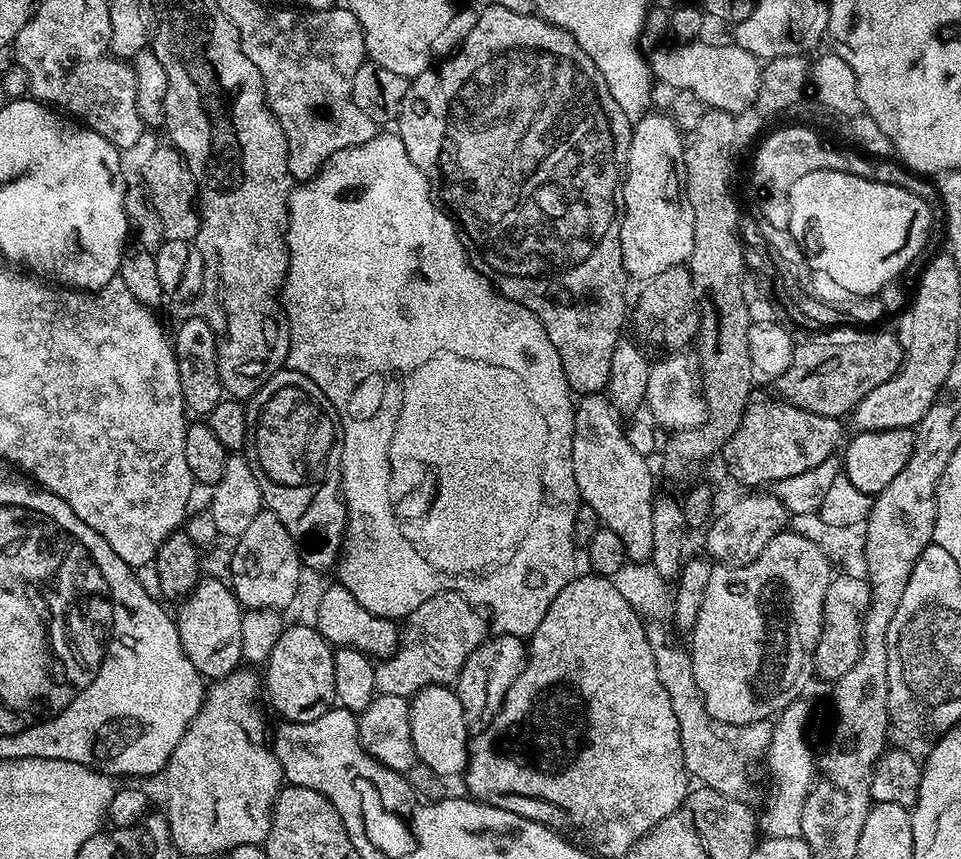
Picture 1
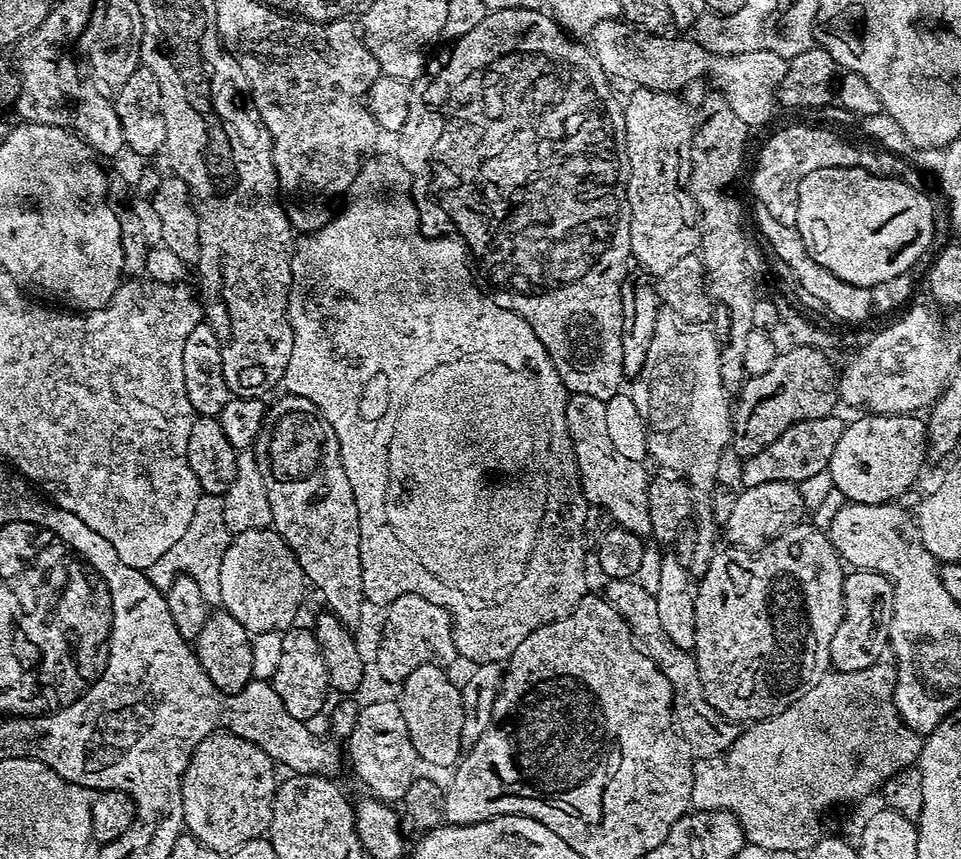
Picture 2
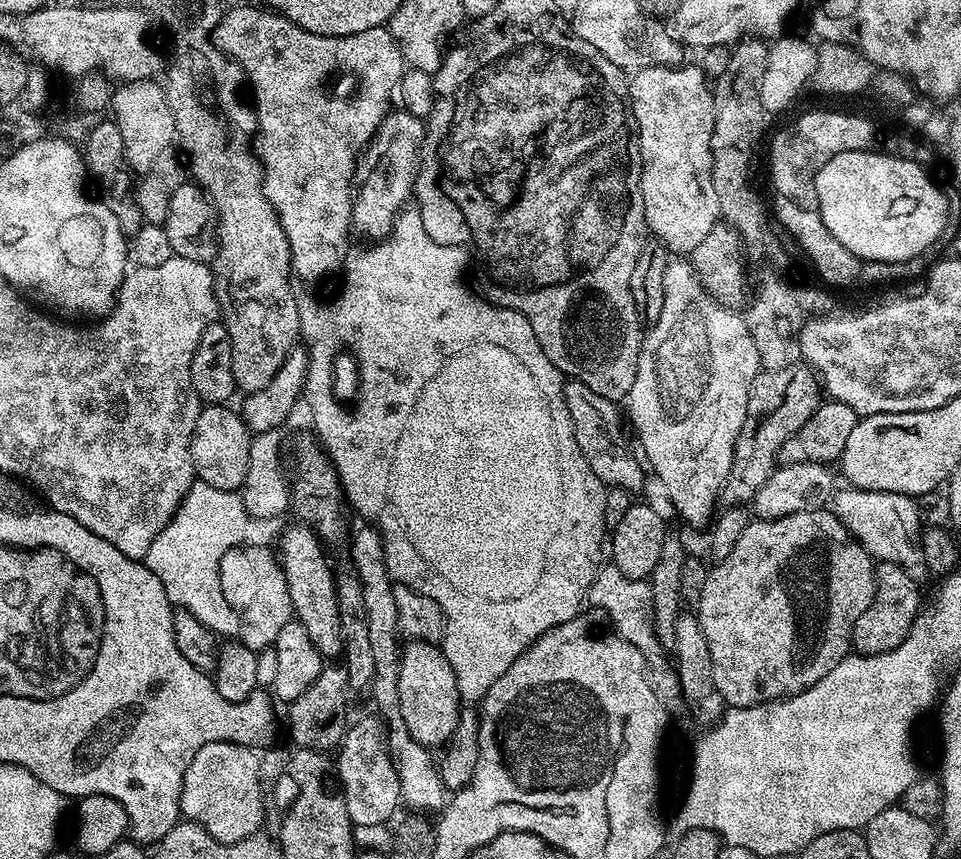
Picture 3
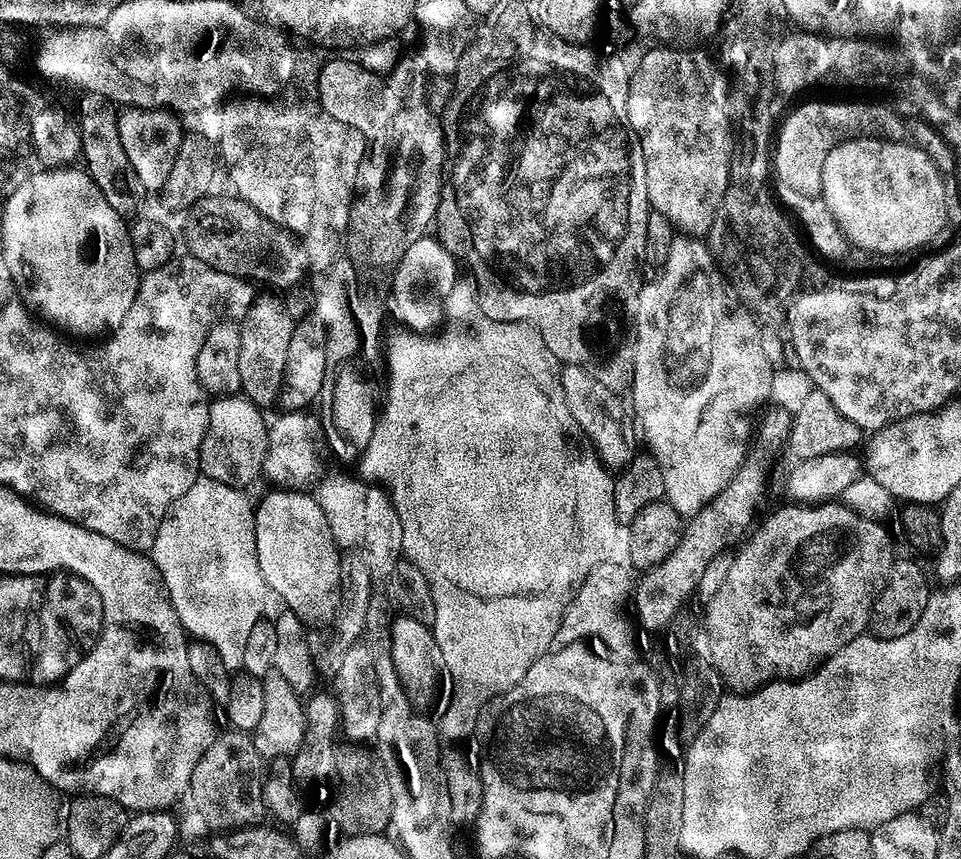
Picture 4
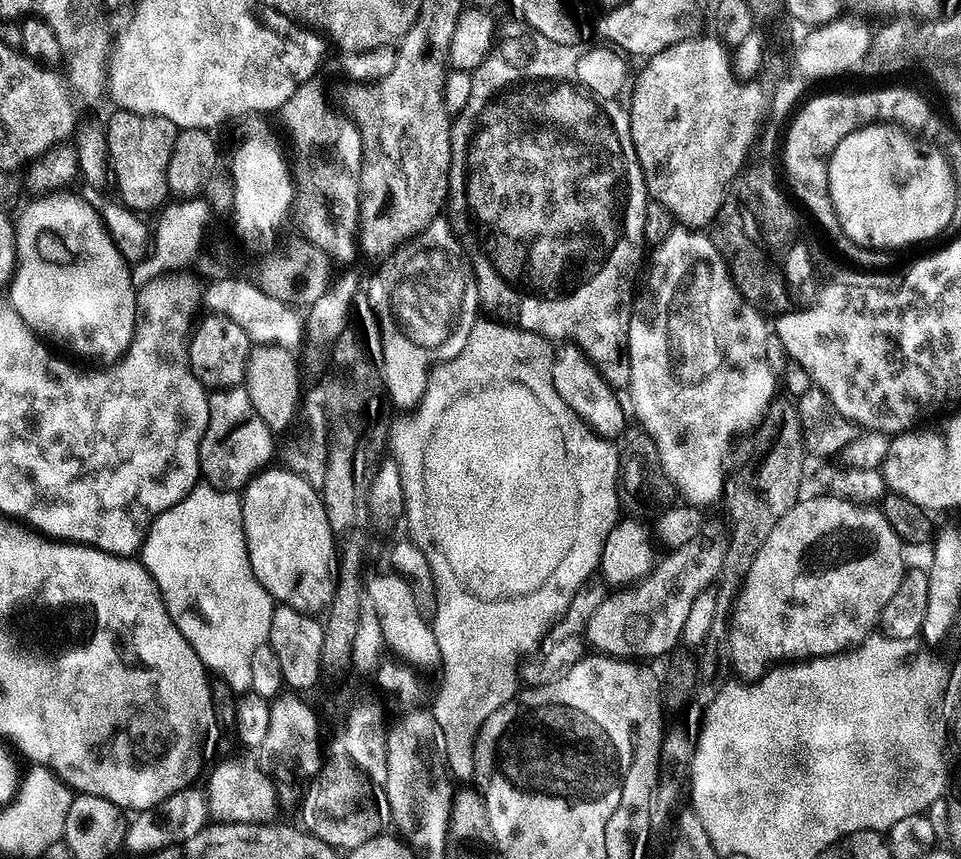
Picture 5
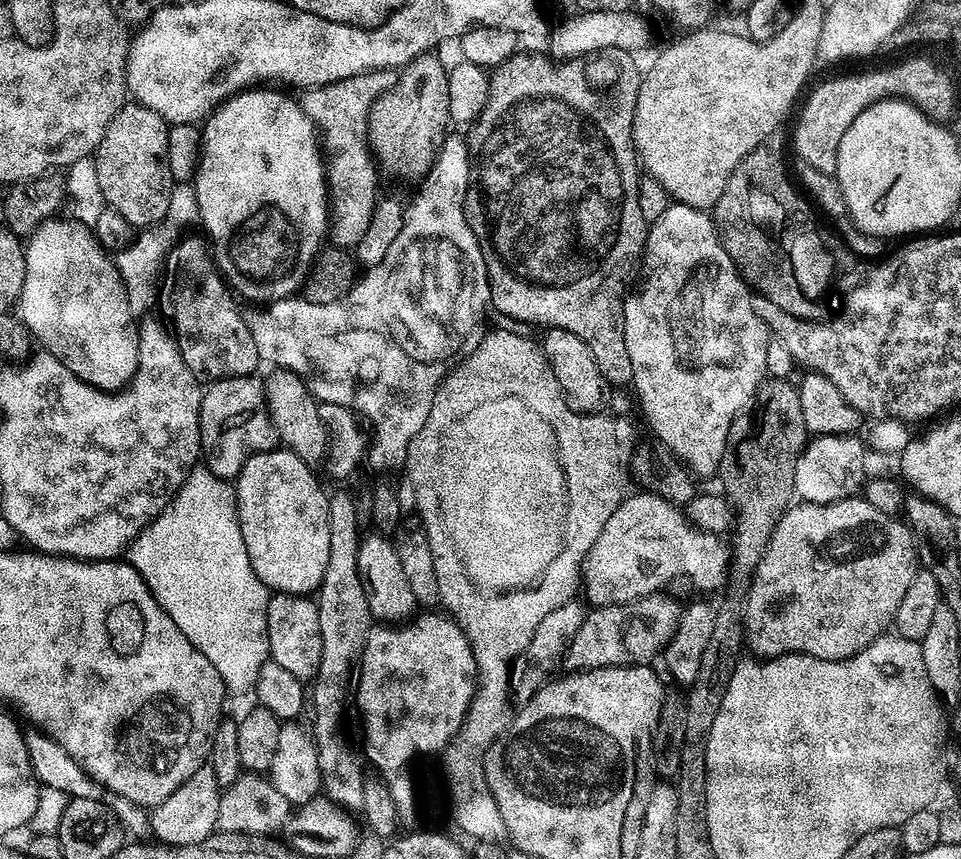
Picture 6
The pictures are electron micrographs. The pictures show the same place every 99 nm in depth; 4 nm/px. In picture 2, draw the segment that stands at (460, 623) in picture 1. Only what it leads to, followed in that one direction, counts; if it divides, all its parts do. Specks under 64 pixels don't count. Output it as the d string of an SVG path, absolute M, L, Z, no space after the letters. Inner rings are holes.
M402 594L402 598L394 598L394 602L387 605L385 612L388 613L384 616L384 633L376 648L376 668L382 679L402 682L414 674L418 666L449 666L458 660L458 636L454 631L454 621L442 606L418 594Z

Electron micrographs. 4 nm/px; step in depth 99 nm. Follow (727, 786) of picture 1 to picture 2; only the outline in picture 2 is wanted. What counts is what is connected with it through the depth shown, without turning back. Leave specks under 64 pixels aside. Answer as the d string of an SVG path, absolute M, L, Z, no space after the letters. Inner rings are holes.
M639 579L608 580L602 595L609 600L627 620L632 635L642 645L645 652L656 661L656 665L666 674L666 678L672 687L672 720L680 732L680 737L686 742L693 757L718 756L731 746L740 737L742 728L739 723L725 720L706 702L704 691L698 678L696 658L692 652L682 650L678 645L668 639L668 635L662 630L662 622L658 619L658 602L651 591L648 592L639 584Z

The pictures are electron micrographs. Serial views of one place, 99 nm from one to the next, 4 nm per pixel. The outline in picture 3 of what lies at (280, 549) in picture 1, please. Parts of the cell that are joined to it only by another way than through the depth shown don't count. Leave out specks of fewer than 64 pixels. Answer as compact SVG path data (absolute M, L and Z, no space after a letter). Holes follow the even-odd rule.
M253 542L232 548L220 563L220 585L226 602L238 606L240 613L239 643L252 652L259 653L264 648L275 645L282 626L294 618L290 590L286 586L286 574L277 553L268 548L259 548Z

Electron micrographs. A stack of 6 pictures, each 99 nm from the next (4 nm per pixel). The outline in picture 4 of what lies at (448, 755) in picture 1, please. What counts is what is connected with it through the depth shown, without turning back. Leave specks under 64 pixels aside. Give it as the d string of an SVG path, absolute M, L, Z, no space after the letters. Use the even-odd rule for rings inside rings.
M407 614L397 615L391 628L394 665L406 698L417 710L433 708L433 713L445 712L452 701L452 675L444 660L444 649L437 633L429 625Z

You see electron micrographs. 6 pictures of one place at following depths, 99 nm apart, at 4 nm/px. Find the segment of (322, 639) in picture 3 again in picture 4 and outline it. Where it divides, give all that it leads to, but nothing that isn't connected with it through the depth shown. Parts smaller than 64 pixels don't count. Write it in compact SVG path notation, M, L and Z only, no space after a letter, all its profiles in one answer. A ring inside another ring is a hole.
M268 490L255 505L256 509L256 553L258 570L266 578L269 586L275 590L280 603L313 629L331 625L338 614L340 604L339 590L339 556L341 549L337 537L333 536L331 526L318 502L308 492L290 492L287 490Z

